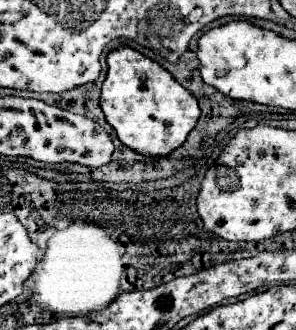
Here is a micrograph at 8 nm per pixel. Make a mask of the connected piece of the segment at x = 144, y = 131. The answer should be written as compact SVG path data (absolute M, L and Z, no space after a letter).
M128 45L110 51L106 63L108 73L102 83L100 107L118 139L126 147L150 157L168 155L178 149L200 117L200 107L192 93L188 93L188 89L184 89L160 63Z

